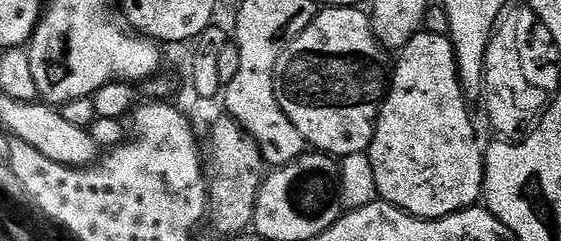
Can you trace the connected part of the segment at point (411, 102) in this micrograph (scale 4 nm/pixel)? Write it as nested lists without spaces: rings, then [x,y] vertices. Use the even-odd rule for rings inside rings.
[[[421,32],[399,51],[394,69],[390,74],[384,103],[376,121],[376,131],[372,143],[368,145],[367,156],[374,164],[374,180],[377,195],[383,201],[397,206],[416,218],[445,218],[460,210],[468,210],[481,201],[484,193],[484,172],[487,153],[492,153],[492,142],[496,142],[496,126],[491,120],[477,117],[476,138],[472,124],[473,111],[470,109],[466,90],[460,87],[461,63],[452,47],[447,33],[428,34]]]

